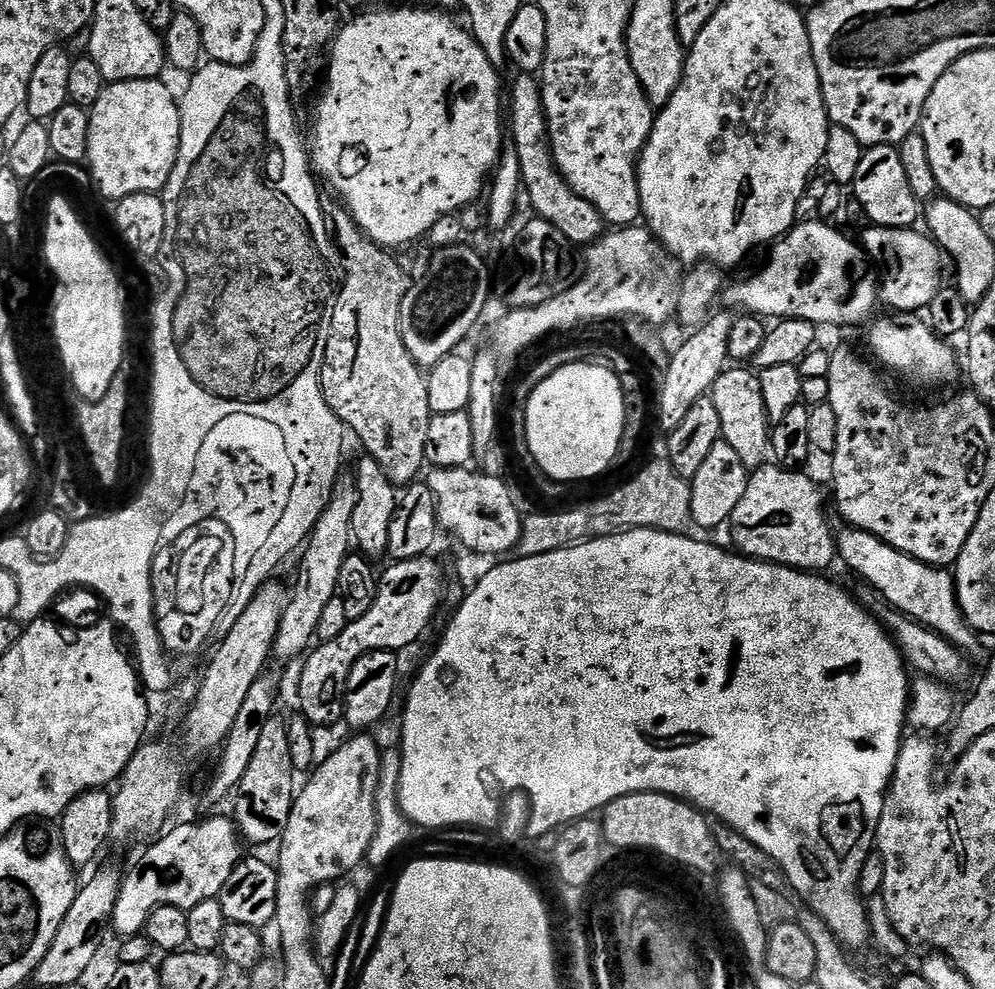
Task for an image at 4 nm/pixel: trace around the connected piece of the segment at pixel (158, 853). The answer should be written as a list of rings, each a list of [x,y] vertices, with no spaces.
[[[212,816],[201,824],[180,824],[171,828],[153,839],[140,861],[123,873],[111,922],[120,938],[141,935],[147,929],[152,912],[162,906],[187,910],[217,899],[222,886],[230,882],[230,874],[234,874],[241,862],[242,837],[229,817],[227,820],[224,816]]]

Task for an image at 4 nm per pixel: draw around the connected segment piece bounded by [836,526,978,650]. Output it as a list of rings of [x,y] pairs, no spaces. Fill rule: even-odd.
[[[844,526],[836,532],[836,545],[839,559],[863,583],[871,586],[891,608],[916,620],[925,628],[932,629],[951,644],[961,650],[969,650],[976,644],[978,634],[964,620],[960,612],[960,603],[956,597],[956,581],[948,568],[934,568],[926,562],[918,562],[910,558],[910,554],[902,554],[894,550],[886,542],[882,542],[874,534],[864,532],[861,528]]]

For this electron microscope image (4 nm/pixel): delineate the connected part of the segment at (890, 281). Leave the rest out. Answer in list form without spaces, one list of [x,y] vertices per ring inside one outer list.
[[[868,226],[864,232],[864,240],[862,239],[864,251],[882,269],[881,301],[885,305],[888,303],[892,307],[889,309],[900,314],[916,314],[927,309],[934,294],[938,294],[938,290],[942,287],[940,280],[942,249],[931,235],[916,231],[912,228]]]

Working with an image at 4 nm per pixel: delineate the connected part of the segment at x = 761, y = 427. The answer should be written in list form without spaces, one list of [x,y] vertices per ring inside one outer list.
[[[748,366],[725,367],[724,372],[714,382],[710,395],[718,409],[718,418],[722,421],[720,435],[726,443],[734,446],[744,465],[749,470],[755,470],[769,463],[770,421],[759,375]]]

